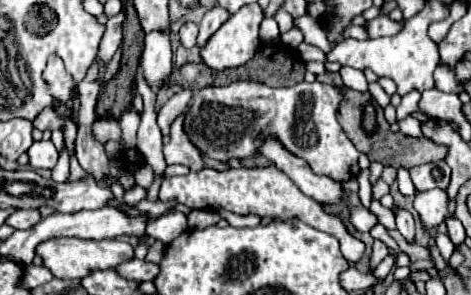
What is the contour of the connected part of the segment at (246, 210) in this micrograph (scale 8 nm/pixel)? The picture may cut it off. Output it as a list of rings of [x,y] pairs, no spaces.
[[[275,166],[267,168],[231,168],[227,172],[217,172],[211,168],[205,168],[203,172],[189,172],[187,176],[171,176],[165,178],[161,188],[159,188],[159,198],[161,200],[179,200],[181,204],[193,208],[193,210],[215,210],[215,208],[225,208],[233,214],[257,214],[261,218],[271,216],[275,220],[289,220],[289,218],[299,218],[305,224],[333,234],[339,244],[341,252],[349,262],[357,262],[365,252],[365,244],[357,238],[353,238],[343,222],[327,212],[323,212],[323,206],[309,196],[305,196],[293,180],[283,176]]]

